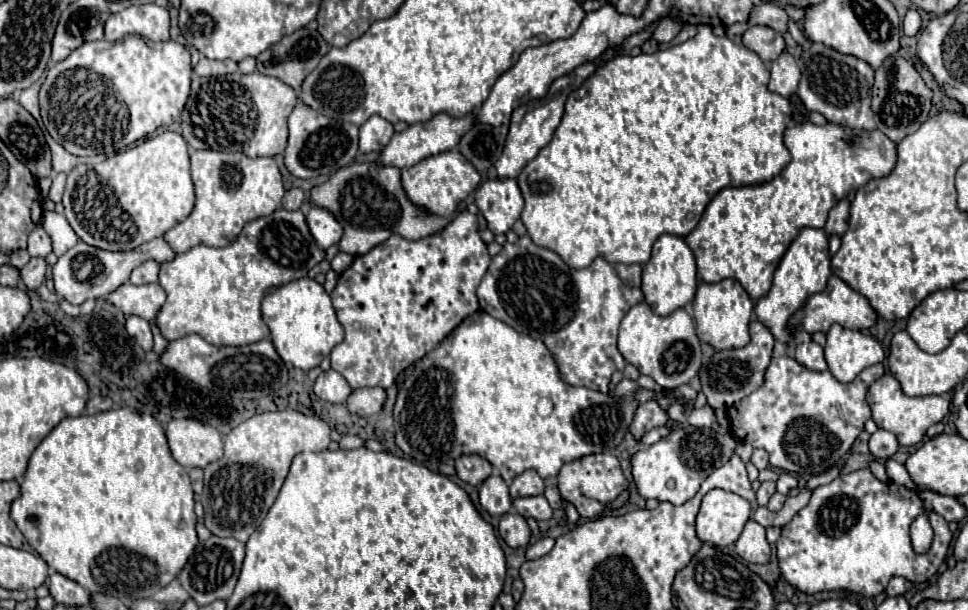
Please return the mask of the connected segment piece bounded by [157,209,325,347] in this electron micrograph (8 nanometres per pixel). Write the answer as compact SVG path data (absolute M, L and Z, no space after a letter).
M277 209L269 217L259 217L249 221L239 239L227 247L205 247L197 245L187 253L177 255L173 261L163 263L159 271L159 283L167 293L167 301L159 311L157 325L167 341L185 337L191 333L201 335L211 345L251 345L255 341L269 337L269 327L261 317L261 301L271 287L281 287L289 281L307 277L309 269L325 259L325 251L315 245L311 231L307 229L307 219L301 209L287 211Z

